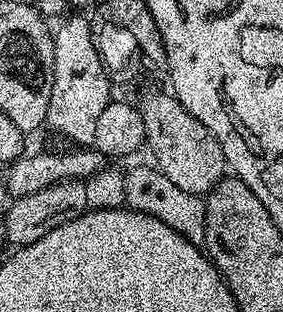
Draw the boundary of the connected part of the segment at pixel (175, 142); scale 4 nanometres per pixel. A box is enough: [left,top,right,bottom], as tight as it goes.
[142,92,226,196]

